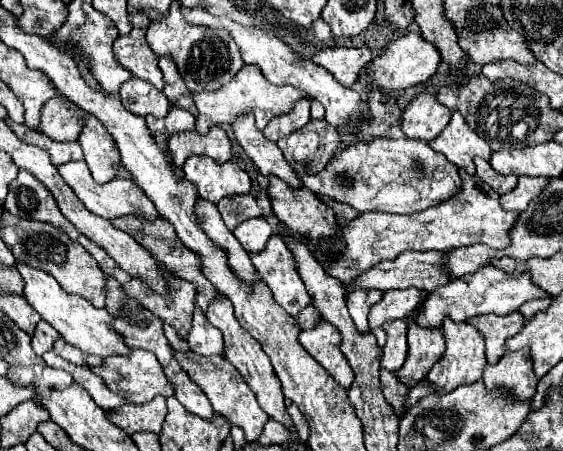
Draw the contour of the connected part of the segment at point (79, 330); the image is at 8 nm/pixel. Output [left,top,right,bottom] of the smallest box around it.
[16,263,128,357]

